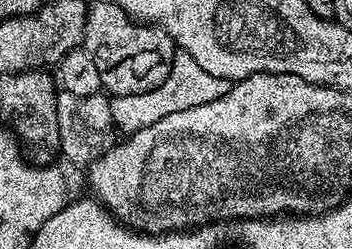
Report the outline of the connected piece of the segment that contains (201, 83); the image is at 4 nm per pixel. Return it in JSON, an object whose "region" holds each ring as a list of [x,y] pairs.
{"region":[[[184,52],[173,55],[171,72],[163,84],[151,88],[142,94],[131,96],[116,96],[111,101],[111,115],[116,129],[122,135],[128,136],[163,120],[165,116],[171,116],[173,112],[183,112],[187,108],[199,108],[199,104],[211,104],[211,100],[219,100],[229,91],[230,82],[226,78],[211,76],[204,68],[199,68],[195,60]]]}

